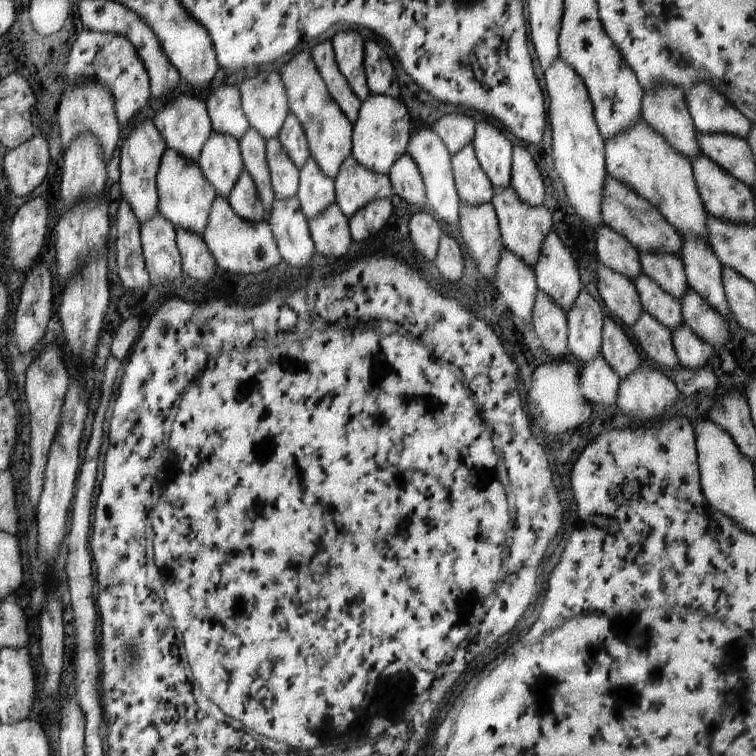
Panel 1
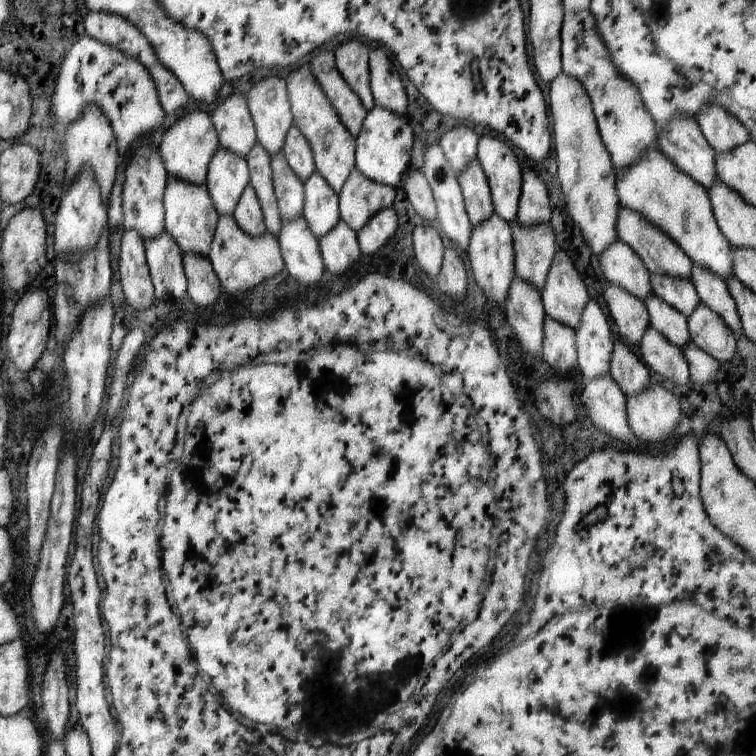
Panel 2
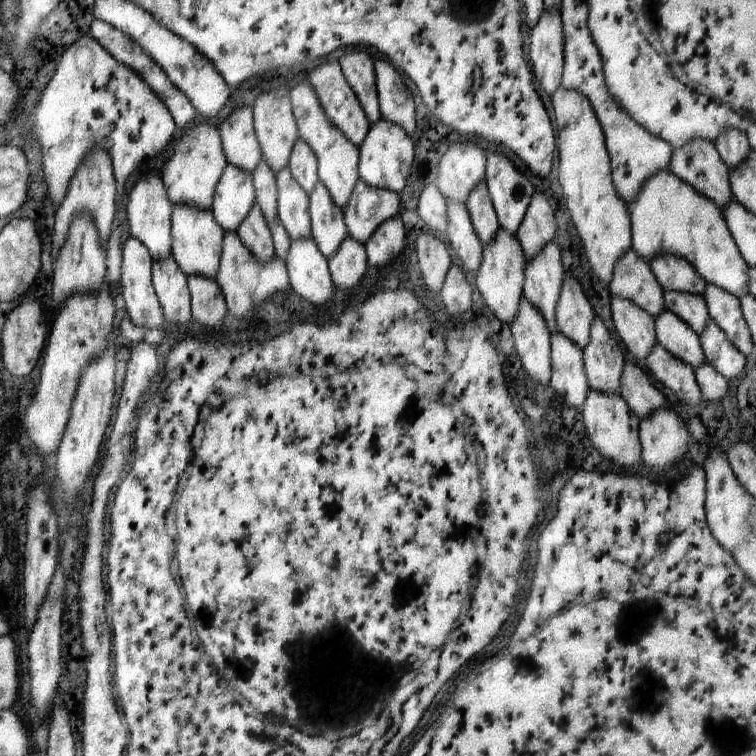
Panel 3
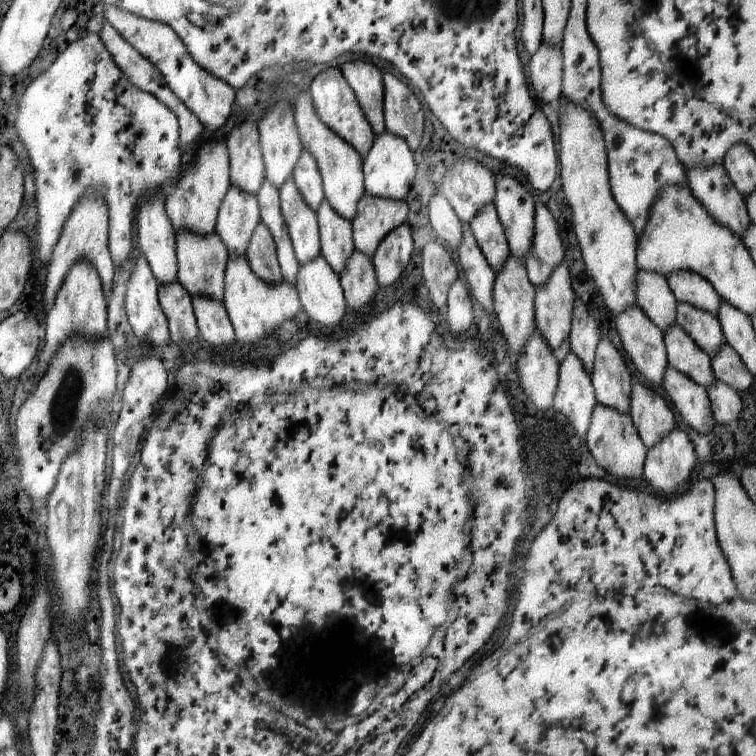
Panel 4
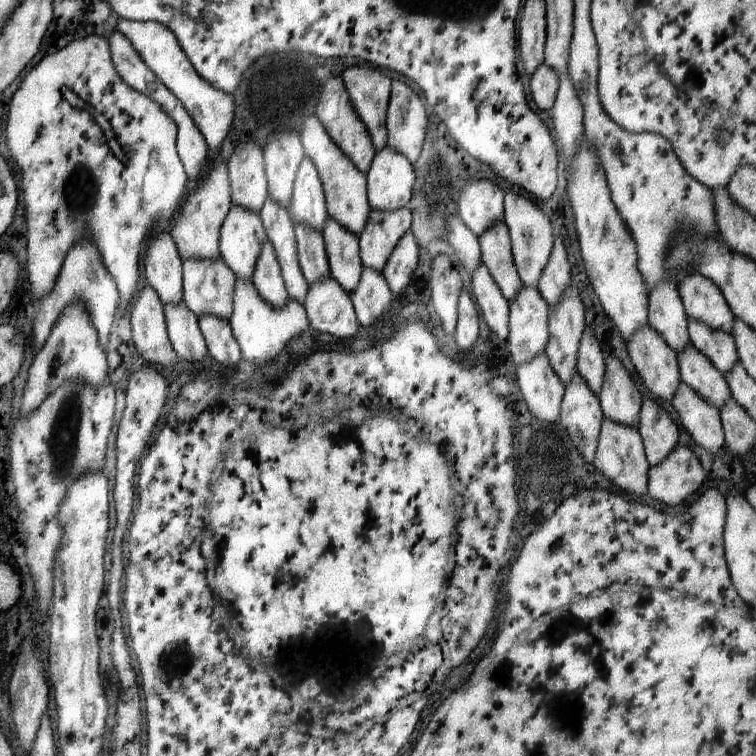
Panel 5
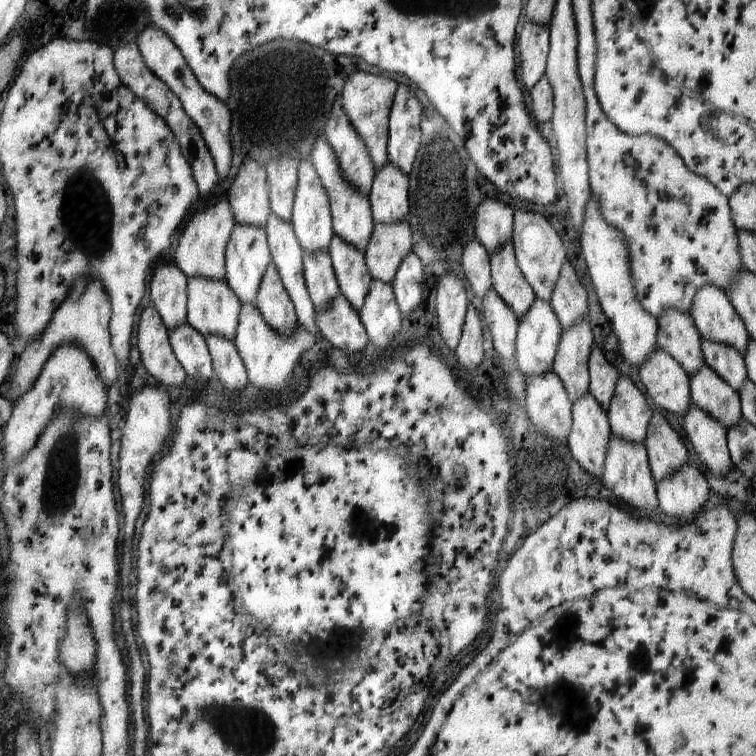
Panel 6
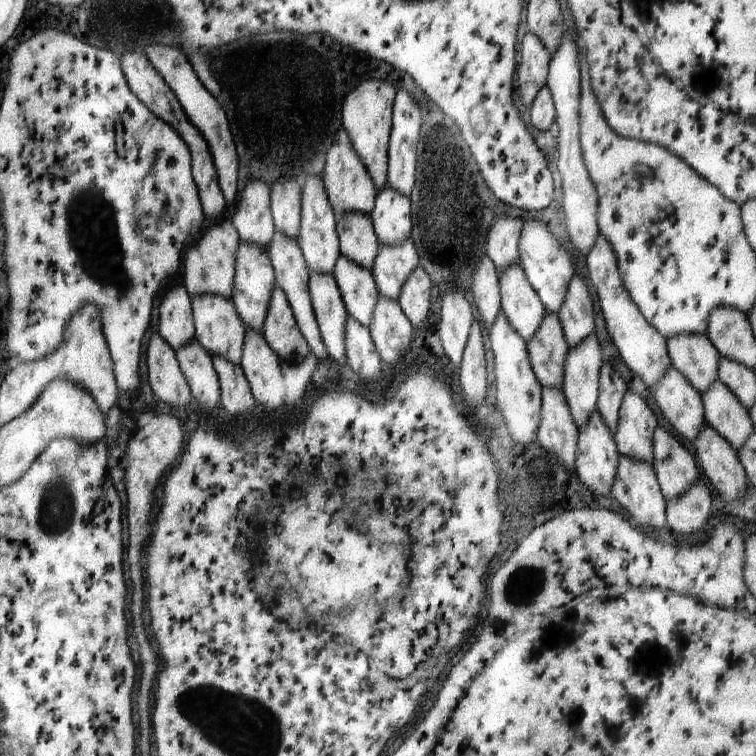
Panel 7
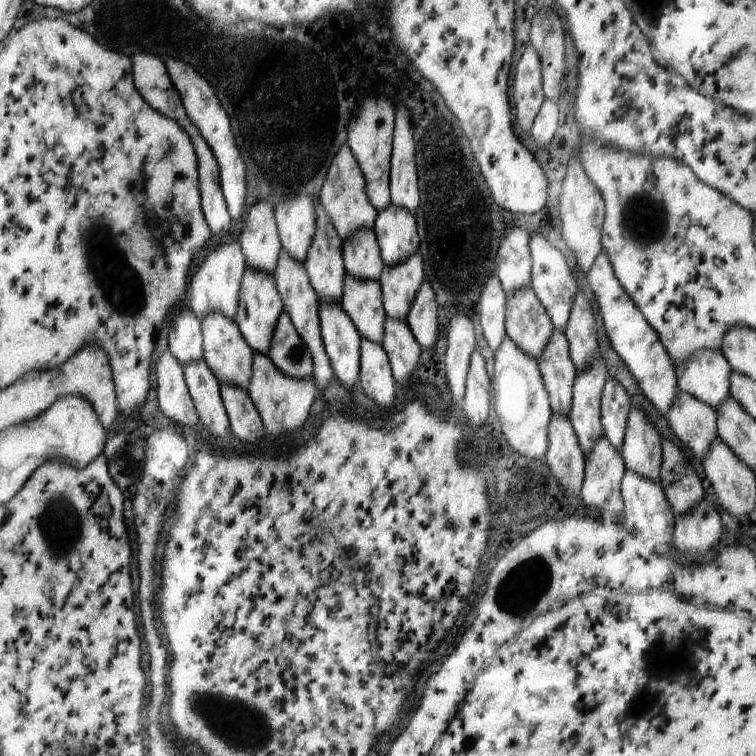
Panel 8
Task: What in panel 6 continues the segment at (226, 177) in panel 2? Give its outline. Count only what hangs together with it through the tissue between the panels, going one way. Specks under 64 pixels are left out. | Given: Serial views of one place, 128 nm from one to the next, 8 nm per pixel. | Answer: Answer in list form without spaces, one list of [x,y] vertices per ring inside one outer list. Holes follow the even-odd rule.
[[[235,222],[234,230],[230,232],[230,240],[226,244],[226,276],[228,286],[234,290],[241,304],[254,304],[258,296],[258,288],[264,273],[271,262],[270,249],[267,243],[265,228],[250,226],[250,224],[238,224]]]

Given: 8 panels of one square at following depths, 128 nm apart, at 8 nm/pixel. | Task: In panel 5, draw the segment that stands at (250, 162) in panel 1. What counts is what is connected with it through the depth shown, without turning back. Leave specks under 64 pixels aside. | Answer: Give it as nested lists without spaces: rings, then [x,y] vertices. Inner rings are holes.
[[[269,198],[259,216],[267,240],[274,248],[288,297],[304,305],[309,285],[301,272],[295,226],[290,221],[287,209]]]

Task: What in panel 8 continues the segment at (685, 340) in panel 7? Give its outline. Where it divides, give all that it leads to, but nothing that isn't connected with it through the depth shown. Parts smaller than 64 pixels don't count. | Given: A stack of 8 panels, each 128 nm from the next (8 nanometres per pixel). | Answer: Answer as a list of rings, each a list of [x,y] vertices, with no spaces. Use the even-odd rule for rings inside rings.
[[[702,350],[675,367],[679,390],[716,407],[730,394],[732,368],[721,350]]]

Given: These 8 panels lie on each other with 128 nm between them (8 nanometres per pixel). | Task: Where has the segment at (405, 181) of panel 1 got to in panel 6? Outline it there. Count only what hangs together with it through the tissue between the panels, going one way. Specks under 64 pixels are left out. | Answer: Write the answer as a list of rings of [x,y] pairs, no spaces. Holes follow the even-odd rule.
[[[475,237],[462,248],[460,258],[464,274],[470,282],[472,292],[476,298],[484,298],[492,290],[492,277],[490,272],[490,257],[482,243]]]

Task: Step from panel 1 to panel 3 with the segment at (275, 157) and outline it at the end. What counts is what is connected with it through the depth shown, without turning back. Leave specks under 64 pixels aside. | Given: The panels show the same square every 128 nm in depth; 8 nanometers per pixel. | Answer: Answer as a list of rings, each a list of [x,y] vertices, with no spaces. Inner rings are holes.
[[[286,166],[275,173],[277,211],[291,240],[304,240],[310,234],[309,194],[302,190]]]

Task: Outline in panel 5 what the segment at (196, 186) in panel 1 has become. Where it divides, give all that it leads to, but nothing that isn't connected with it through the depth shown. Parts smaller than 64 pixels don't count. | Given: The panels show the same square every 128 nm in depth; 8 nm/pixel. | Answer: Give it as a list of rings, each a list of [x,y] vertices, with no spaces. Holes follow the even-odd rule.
[[[221,258],[217,260],[187,259],[182,262],[184,290],[182,301],[186,304],[188,311],[197,318],[211,315],[228,321],[233,312],[234,288],[237,282],[235,275]]]

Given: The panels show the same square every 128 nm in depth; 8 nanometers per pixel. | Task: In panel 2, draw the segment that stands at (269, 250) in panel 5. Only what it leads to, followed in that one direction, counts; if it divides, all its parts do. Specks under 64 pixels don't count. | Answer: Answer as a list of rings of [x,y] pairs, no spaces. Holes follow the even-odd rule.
[[[250,184],[242,192],[232,216],[238,228],[241,228],[242,232],[246,232],[250,236],[257,236],[262,232],[267,232],[262,207],[254,188]]]

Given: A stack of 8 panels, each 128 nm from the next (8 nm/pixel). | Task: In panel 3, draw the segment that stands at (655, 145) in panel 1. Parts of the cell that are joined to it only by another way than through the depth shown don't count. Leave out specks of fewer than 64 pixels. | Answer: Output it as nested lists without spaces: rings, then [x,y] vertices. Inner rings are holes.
[[[670,170],[650,176],[636,200],[627,204],[632,223],[634,252],[650,262],[660,254],[678,256],[689,262],[708,284],[714,284],[739,299],[748,292],[748,265],[726,228],[721,209],[696,192]]]

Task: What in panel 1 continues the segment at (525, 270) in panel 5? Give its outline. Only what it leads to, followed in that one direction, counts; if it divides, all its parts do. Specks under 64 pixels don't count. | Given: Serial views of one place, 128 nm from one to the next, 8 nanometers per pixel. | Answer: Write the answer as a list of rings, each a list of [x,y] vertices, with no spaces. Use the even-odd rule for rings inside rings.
[[[481,118],[475,123],[474,147],[478,162],[492,183],[493,190],[511,186],[512,142],[497,127]]]

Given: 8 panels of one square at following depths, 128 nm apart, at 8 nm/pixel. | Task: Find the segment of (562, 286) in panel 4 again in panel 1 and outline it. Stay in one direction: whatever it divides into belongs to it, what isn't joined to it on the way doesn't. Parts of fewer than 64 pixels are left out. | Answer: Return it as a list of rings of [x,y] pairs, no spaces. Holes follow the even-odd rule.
[[[512,186],[500,188],[498,192],[496,190],[493,191],[494,196],[492,196],[491,203],[494,205],[494,210],[498,217],[500,234],[502,234],[504,246],[510,252],[514,252],[516,256],[520,256],[528,266],[533,267],[538,262],[542,242],[544,242],[546,234],[552,228],[550,212],[548,212],[548,209],[544,205],[530,206],[530,204],[522,202],[520,196],[516,196],[516,192],[514,192]]]

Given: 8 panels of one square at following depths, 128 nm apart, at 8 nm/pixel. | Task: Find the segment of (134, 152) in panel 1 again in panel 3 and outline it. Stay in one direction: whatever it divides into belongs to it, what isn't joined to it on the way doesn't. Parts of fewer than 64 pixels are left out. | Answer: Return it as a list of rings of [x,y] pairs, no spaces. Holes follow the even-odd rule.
[[[160,171],[149,172],[148,178],[141,176],[131,189],[128,196],[128,203],[125,205],[131,236],[137,238],[146,246],[153,260],[164,260],[164,258],[168,258],[172,250],[172,205],[168,200]]]

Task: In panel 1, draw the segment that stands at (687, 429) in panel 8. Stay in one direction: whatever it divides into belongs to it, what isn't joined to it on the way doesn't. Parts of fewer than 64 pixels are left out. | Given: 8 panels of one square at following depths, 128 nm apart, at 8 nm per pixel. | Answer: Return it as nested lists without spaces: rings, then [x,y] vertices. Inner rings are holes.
[[[598,263],[597,287],[607,311],[626,326],[634,326],[643,308],[633,281]]]

